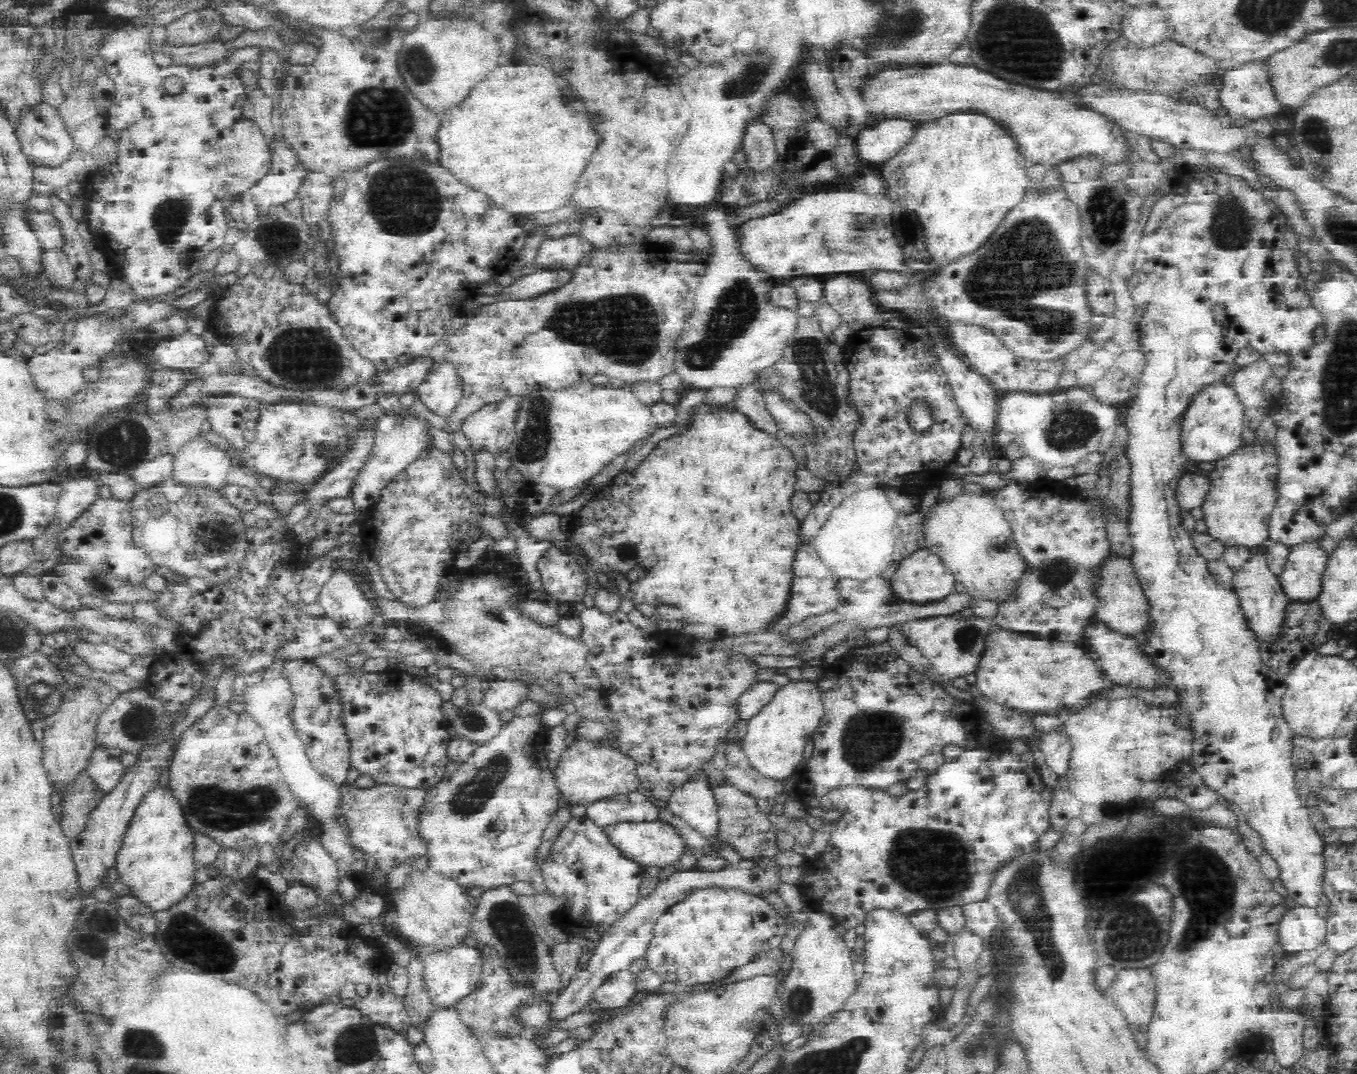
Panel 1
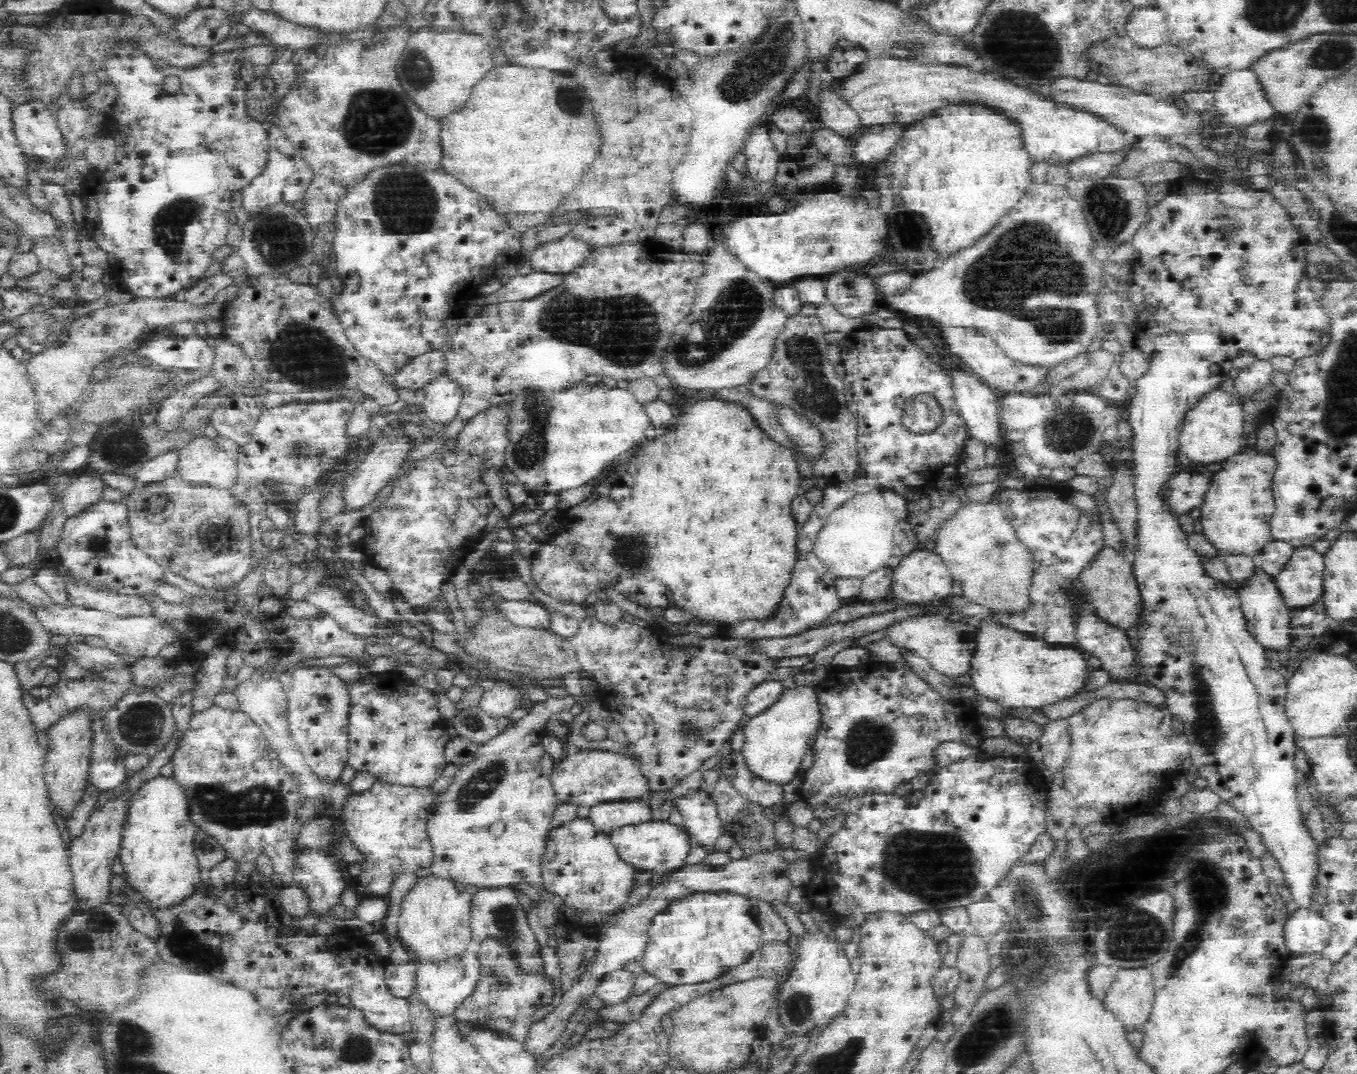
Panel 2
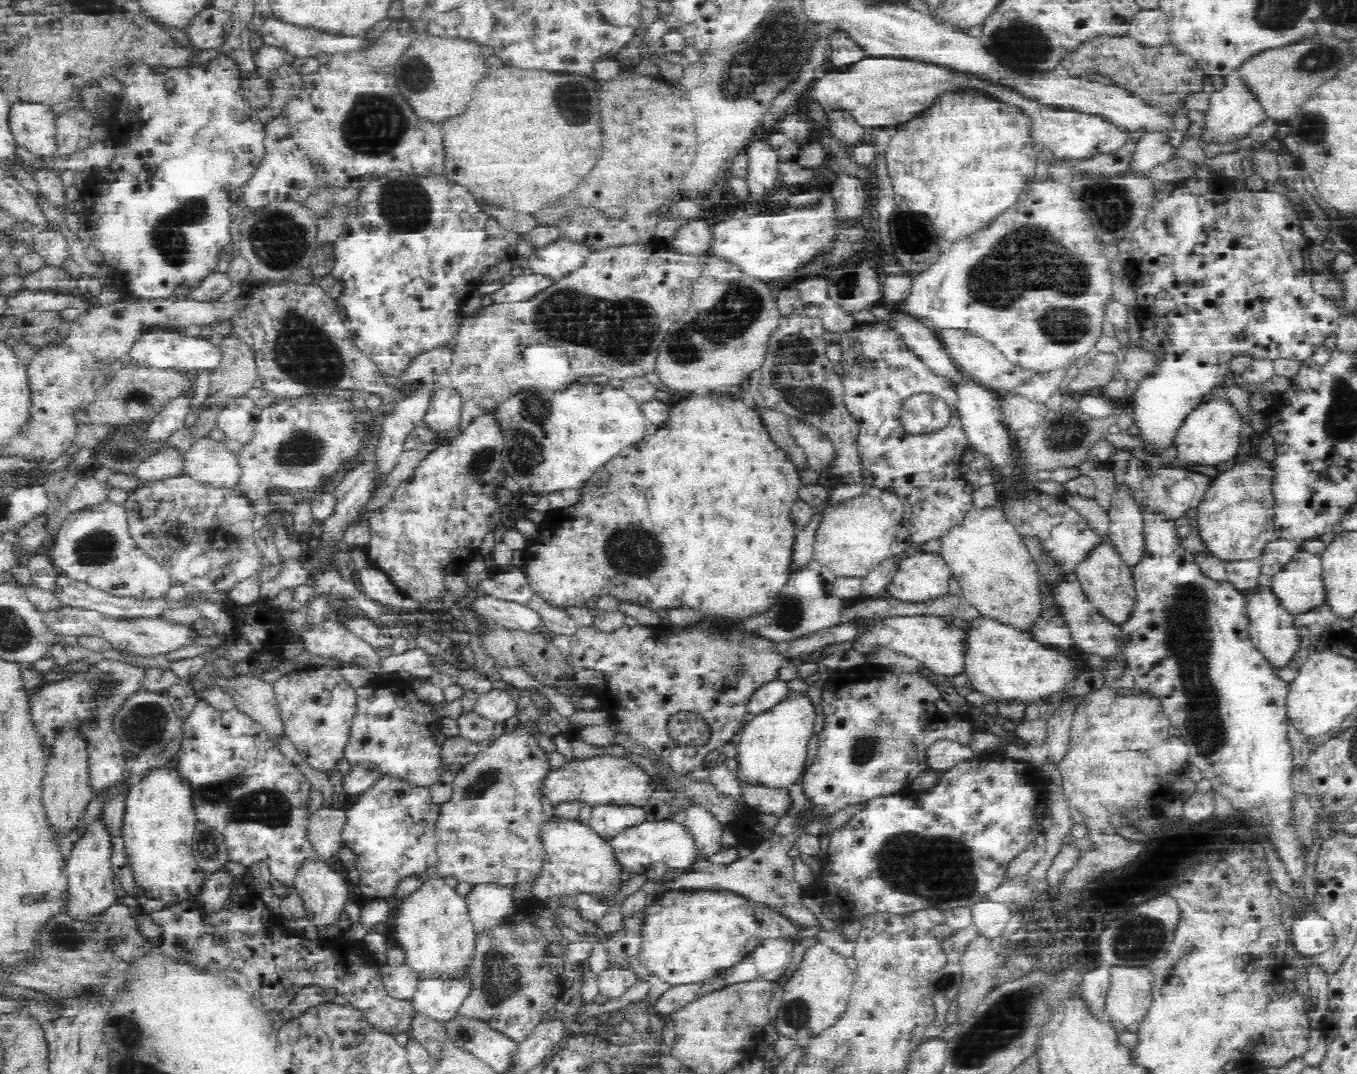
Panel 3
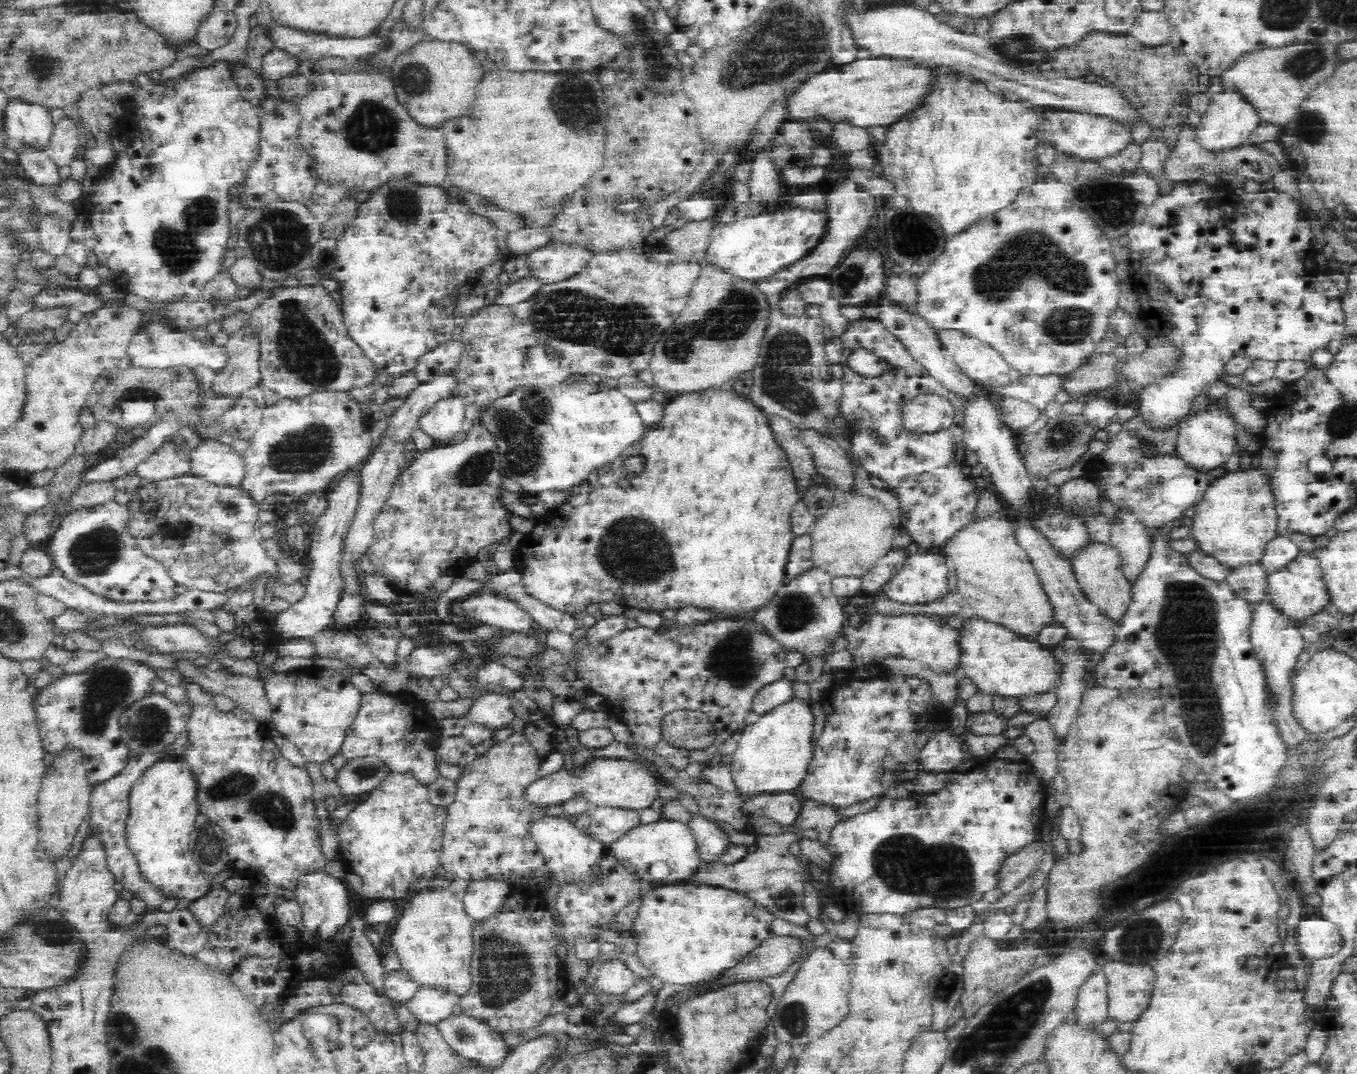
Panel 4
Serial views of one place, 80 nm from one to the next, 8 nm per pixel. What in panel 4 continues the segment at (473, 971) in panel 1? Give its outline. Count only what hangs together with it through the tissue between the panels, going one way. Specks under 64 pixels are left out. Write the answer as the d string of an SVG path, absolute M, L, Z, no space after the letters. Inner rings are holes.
M421 984L404 1006L411 1013L412 1022L422 1021L436 1025L457 1014L457 1004L462 997L456 991L446 991L436 985Z

